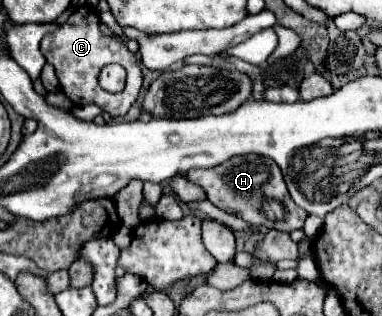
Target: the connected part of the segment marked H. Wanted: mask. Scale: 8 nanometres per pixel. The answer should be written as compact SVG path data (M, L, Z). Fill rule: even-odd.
M261 155L231 157L229 161L209 169L191 169L185 177L187 181L193 181L195 185L199 185L215 207L227 213L237 213L249 225L291 233L295 229L301 229L305 223L307 213L293 203L285 187L279 165L267 157L261 157Z

